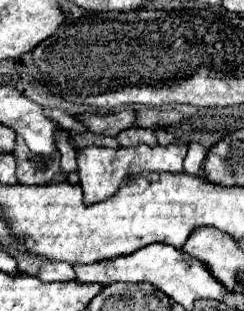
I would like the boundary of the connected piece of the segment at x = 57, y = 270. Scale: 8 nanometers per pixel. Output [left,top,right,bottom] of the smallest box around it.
[38,263,76,281]

